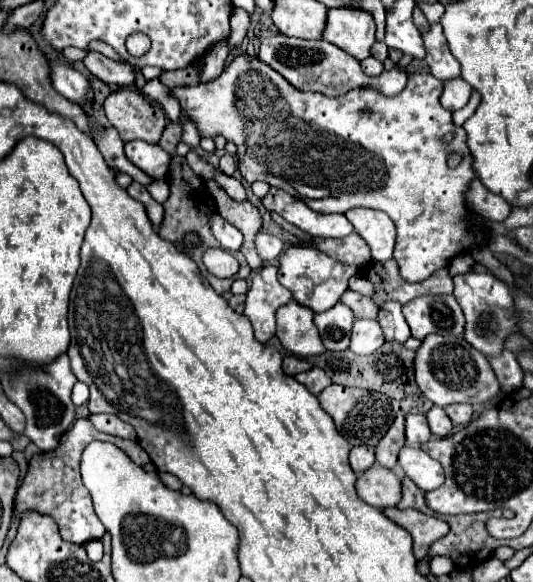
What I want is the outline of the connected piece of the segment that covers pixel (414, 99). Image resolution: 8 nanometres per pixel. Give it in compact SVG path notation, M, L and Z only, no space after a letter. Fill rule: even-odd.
M236 55L216 79L192 87L170 89L170 95L180 103L182 115L196 125L200 137L214 139L220 135L238 147L238 169L248 183L264 181L270 187L280 187L318 213L346 213L354 207L372 207L388 213L396 225L394 259L400 275L404 275L404 281L408 283L428 279L436 269L448 267L458 253L468 253L470 249L484 245L488 237L482 227L464 221L466 205L462 193L468 181L476 175L470 169L464 129L454 127L450 111L446 111L438 101L440 93L442 81L432 73L410 73L408 85L396 97L384 97L370 89L352 89L340 97L304 93L292 87L272 67L260 63L260 59L250 59L246 55ZM366 109L372 113L366 115ZM450 131L454 139L450 145L444 145L440 139ZM450 153L462 155L456 169L446 165Z

